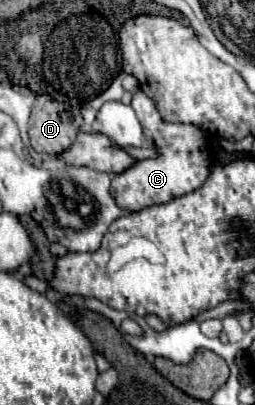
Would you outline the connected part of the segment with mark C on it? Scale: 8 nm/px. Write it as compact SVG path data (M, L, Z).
M144 91L134 93L132 107L142 123L144 135L154 141L158 155L154 159L134 161L132 167L128 167L126 171L112 177L110 193L116 201L116 205L126 211L140 211L148 205L168 203L180 195L186 195L186 193L198 189L208 179L210 167L212 167L212 153L208 149L206 133L196 125L166 123L160 117L154 101Z

